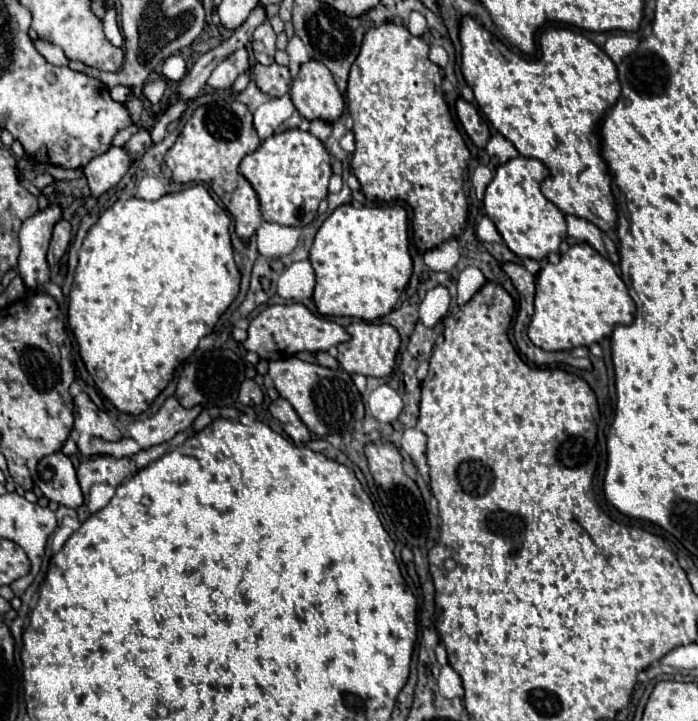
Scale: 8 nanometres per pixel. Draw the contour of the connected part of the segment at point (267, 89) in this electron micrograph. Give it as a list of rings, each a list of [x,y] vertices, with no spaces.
[[[255,64],[253,80],[261,92],[265,92],[269,96],[277,96],[277,98],[285,96],[289,92],[289,86],[291,86],[289,68],[279,66],[279,64],[271,64],[271,66]]]

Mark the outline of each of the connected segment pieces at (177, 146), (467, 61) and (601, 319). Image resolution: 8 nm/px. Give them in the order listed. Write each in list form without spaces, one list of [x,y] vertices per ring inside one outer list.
[[[231,90],[223,92],[225,96],[199,106],[187,124],[183,126],[177,142],[165,154],[165,164],[173,172],[173,180],[187,184],[187,182],[205,182],[209,188],[221,198],[225,208],[235,220],[235,232],[239,238],[251,238],[257,228],[261,226],[263,218],[259,212],[259,200],[251,184],[239,174],[237,166],[243,156],[257,150],[261,144],[255,128],[253,128],[253,114],[249,108],[235,98]]]
[[[461,16],[459,26],[459,42],[461,42],[461,72],[465,82],[471,86],[479,108],[485,118],[499,130],[507,140],[511,140],[521,156],[541,160],[549,176],[541,184],[541,192],[547,200],[551,200],[561,212],[585,218],[599,226],[603,232],[609,232],[617,224],[615,200],[611,194],[611,176],[607,172],[605,162],[601,160],[597,126],[607,108],[615,104],[621,94],[621,86],[617,80],[617,68],[611,58],[595,46],[585,36],[567,30],[567,28],[547,28],[543,32],[543,52],[541,58],[523,58],[517,52],[509,52],[509,48],[491,36],[473,16]]]
[[[575,244],[557,264],[545,262],[535,278],[535,312],[529,322],[529,338],[547,352],[591,346],[613,332],[615,324],[631,324],[635,302],[615,266],[589,244]]]

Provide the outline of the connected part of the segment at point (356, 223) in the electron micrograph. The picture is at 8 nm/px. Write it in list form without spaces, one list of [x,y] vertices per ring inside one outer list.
[[[399,204],[339,206],[319,228],[309,262],[317,276],[313,300],[321,316],[355,316],[367,322],[387,316],[413,272],[405,208]]]

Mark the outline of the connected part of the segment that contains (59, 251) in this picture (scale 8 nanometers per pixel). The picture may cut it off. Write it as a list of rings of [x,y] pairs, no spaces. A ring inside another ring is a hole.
[[[59,220],[55,230],[53,230],[51,246],[49,246],[49,252],[47,252],[49,266],[55,266],[63,258],[63,254],[69,248],[69,242],[71,242],[71,224],[67,220]]]

